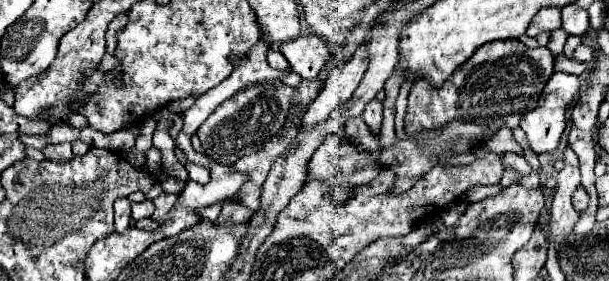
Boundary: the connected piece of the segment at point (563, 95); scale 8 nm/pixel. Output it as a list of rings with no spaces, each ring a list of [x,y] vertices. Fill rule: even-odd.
[[[566,72],[552,74],[552,78],[548,80],[548,84],[538,100],[538,106],[520,120],[520,128],[526,132],[528,144],[536,154],[552,152],[560,144],[560,136],[566,130],[566,108],[578,94],[580,94],[580,78],[578,76],[572,76]]]

